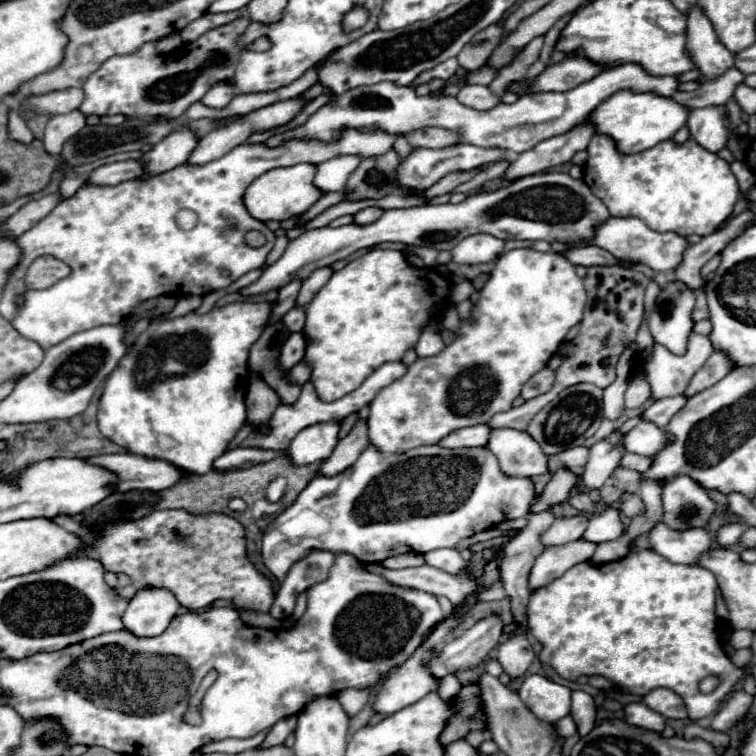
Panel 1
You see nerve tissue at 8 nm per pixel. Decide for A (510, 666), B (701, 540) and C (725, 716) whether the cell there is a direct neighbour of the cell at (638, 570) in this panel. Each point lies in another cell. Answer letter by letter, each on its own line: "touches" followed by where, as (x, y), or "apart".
A: touches (527, 629)
B: touches (668, 559)
C: touches (721, 703)

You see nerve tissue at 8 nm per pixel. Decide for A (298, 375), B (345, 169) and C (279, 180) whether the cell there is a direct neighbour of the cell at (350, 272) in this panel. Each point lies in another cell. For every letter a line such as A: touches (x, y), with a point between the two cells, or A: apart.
A: touches (311, 367)
B: apart
C: apart

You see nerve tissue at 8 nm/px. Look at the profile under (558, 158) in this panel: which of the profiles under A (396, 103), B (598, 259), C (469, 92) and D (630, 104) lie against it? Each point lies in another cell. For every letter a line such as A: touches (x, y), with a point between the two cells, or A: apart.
A: touches (551, 137)
B: apart
C: apart
D: touches (593, 123)

